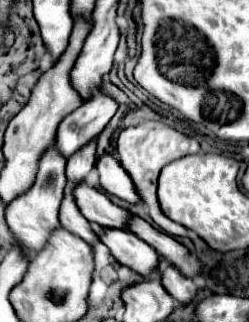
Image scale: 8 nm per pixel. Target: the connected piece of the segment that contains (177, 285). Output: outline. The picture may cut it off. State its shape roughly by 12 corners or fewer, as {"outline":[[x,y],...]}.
{"outline":[[174,265],[164,267],[162,285],[178,303],[196,295],[192,279]]}

